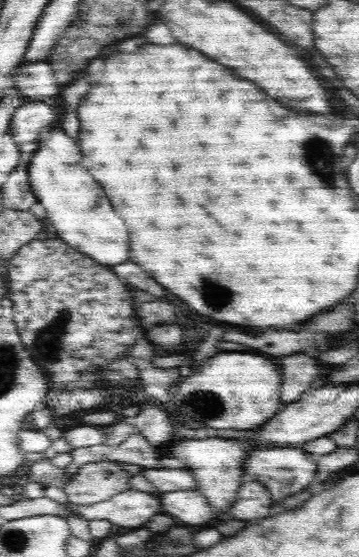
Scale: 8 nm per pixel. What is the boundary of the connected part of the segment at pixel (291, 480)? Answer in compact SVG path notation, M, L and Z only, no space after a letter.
M273 448L266 450L253 450L246 463L244 463L244 475L255 475L255 479L268 486L274 505L284 501L290 495L296 495L304 491L312 481L316 479L316 461L308 457L302 449Z

